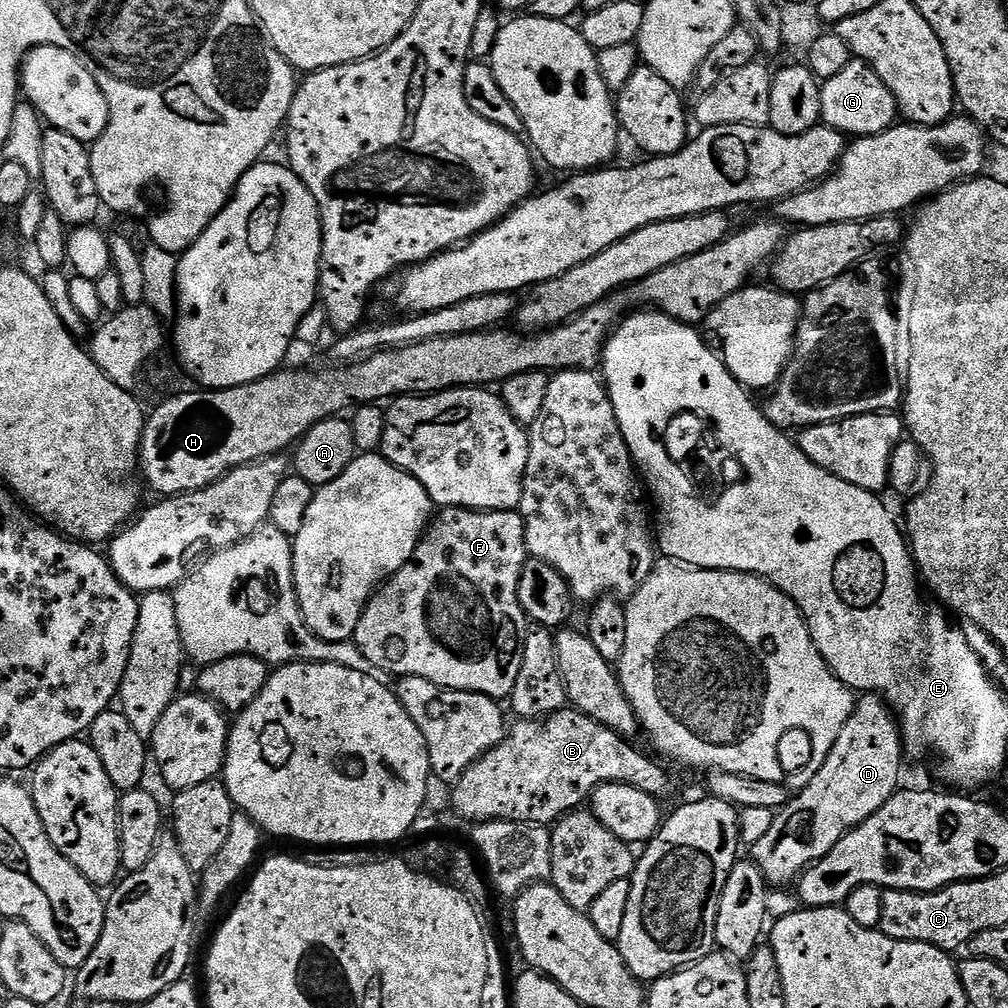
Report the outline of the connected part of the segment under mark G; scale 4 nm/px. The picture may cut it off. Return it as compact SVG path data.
M855 58L838 74L838 78L823 81L820 90L820 119L829 128L843 132L845 137L873 136L893 127L898 120L898 109L894 94L862 60Z

